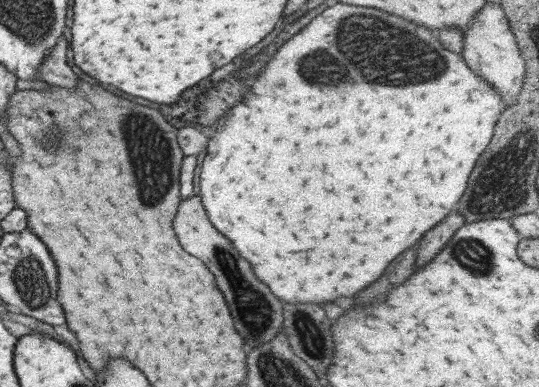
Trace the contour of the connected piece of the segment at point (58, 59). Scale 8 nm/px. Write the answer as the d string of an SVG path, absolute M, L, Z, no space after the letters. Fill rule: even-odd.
M63 36L56 40L56 44L52 46L52 50L46 53L46 56L37 66L37 76L42 82L48 85L56 85L59 87L75 87L76 76L66 65L66 56L64 53L68 48L68 43L64 41Z

